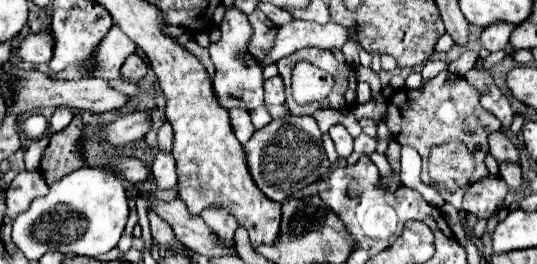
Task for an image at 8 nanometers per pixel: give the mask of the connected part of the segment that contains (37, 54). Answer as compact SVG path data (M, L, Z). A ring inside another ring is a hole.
M43 30L43 32L27 36L25 42L21 42L17 54L19 54L21 60L33 62L33 64L43 64L51 58L51 48L53 48L51 32Z

